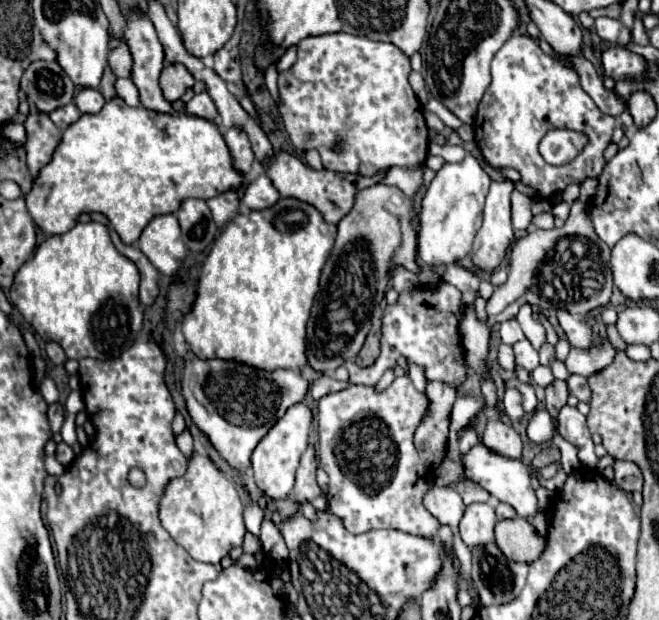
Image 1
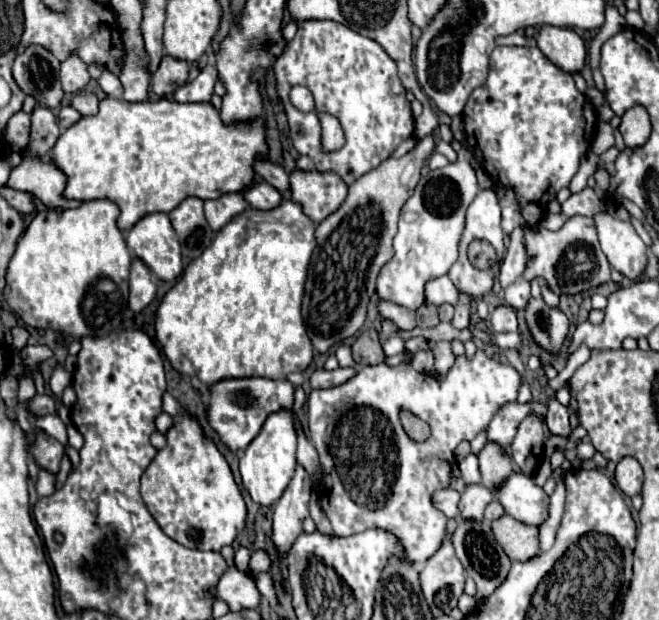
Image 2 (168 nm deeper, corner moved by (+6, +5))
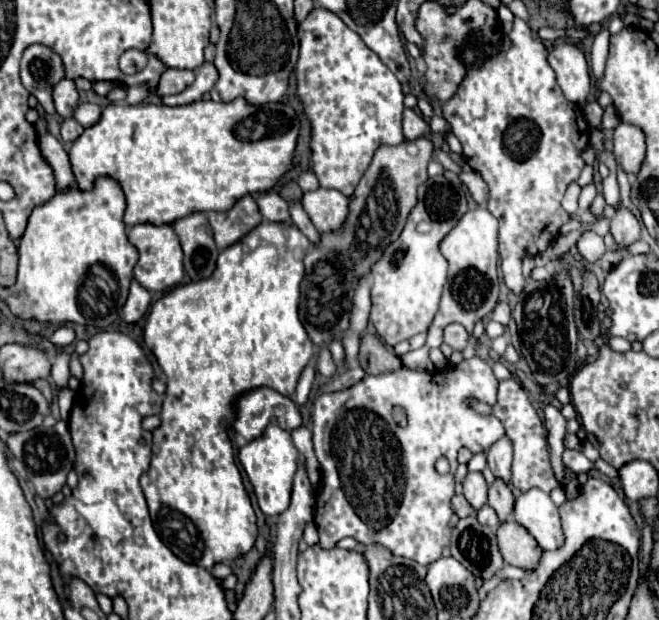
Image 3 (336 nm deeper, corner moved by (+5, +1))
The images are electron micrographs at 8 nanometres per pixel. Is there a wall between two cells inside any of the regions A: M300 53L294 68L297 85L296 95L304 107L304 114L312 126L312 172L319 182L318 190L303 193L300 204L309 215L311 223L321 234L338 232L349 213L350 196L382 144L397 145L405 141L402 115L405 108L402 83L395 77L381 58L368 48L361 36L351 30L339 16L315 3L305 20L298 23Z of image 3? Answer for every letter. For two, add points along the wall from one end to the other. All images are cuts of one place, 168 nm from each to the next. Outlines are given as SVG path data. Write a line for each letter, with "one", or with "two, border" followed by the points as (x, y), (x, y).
A: two, border (320, 187), (337, 189), (348, 198)

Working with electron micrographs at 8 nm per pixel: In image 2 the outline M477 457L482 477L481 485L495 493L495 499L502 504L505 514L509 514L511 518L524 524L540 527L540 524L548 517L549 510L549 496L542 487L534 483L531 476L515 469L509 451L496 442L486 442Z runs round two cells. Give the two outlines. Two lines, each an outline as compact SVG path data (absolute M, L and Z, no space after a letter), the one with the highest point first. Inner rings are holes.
M492 441L486 442L477 457L482 477L481 485L495 493L495 487L515 469L513 459L507 449Z
M518 469L511 471L510 475L495 487L495 499L502 504L505 514L524 524L540 527L548 517L549 496L542 487L532 481L531 476L521 473Z

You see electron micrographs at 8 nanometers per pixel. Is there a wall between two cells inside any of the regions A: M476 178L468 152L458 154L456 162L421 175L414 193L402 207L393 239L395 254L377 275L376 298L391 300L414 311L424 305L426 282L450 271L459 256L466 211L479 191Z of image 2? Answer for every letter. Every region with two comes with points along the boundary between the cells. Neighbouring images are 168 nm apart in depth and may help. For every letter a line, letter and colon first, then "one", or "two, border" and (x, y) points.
A: one

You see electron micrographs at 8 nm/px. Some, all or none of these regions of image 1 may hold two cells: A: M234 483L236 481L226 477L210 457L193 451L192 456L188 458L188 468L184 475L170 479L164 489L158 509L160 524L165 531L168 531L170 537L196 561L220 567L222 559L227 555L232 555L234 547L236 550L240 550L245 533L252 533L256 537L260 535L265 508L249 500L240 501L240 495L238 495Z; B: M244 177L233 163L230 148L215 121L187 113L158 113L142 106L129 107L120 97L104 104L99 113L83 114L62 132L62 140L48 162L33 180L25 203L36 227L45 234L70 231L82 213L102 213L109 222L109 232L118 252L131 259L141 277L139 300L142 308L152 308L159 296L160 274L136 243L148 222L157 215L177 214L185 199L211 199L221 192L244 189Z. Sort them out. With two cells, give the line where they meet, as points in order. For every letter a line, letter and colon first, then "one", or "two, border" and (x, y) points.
A: two, border (244, 501), (242, 519), (247, 531)
B: two, border (109, 226), (124, 242), (135, 245)

